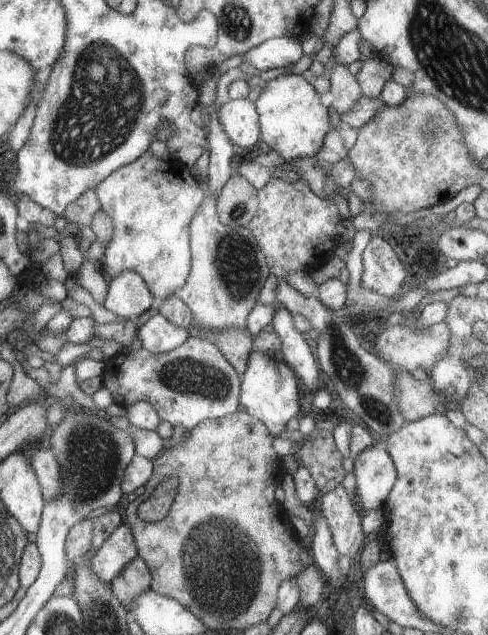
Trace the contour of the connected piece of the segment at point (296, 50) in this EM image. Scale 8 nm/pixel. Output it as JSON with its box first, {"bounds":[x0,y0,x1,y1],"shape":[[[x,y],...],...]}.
{"bounds":[242,38,304,71],"shape":[[[271,38],[246,51],[242,61],[259,71],[295,65],[304,51],[296,38]]]}

